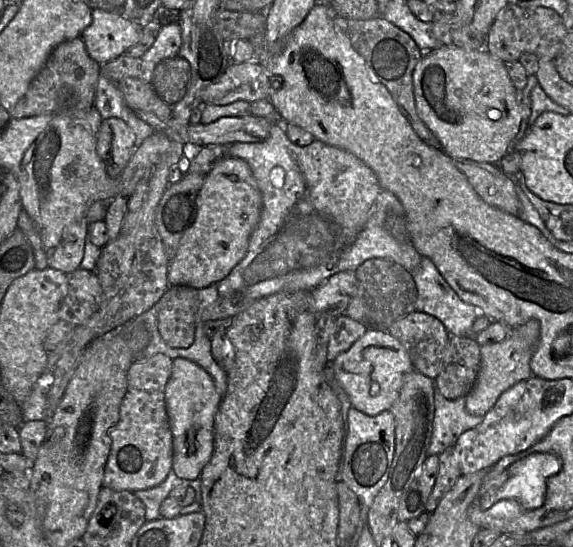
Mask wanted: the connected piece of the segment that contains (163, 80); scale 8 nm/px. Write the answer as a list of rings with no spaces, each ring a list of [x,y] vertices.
[[[176,55],[160,61],[152,75],[152,85],[167,104],[176,104],[186,93],[191,67],[183,57]]]

